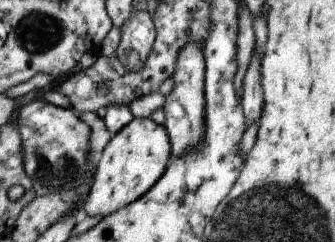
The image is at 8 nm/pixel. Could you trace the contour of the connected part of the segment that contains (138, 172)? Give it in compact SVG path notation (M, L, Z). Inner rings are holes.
M150 117L145 119L133 118L116 131L100 151L94 162L93 176L82 204L82 214L88 216L106 216L115 210L140 198L162 176L164 169L171 159L170 143L163 125L155 123Z

